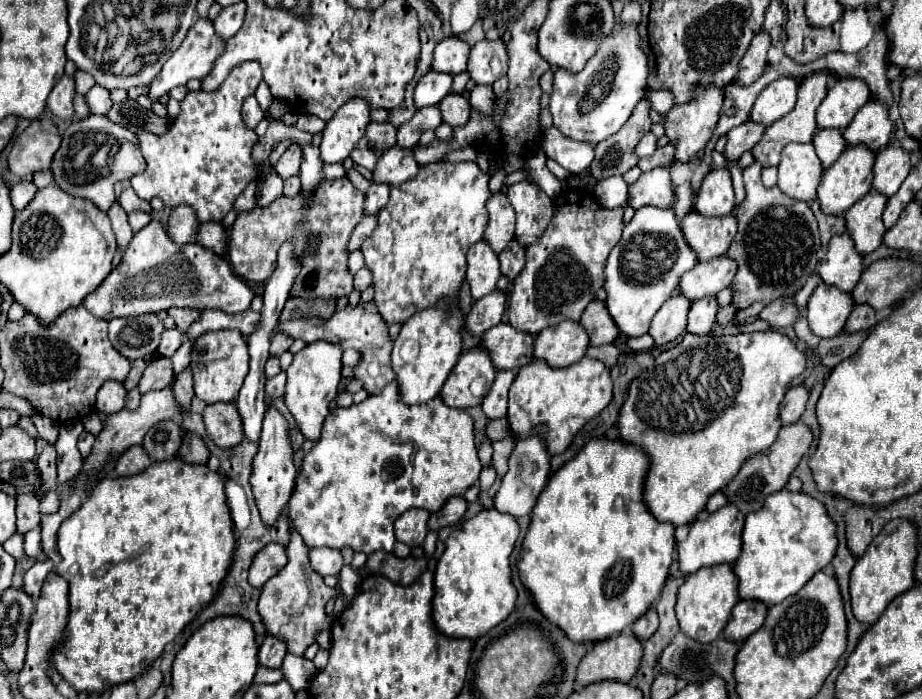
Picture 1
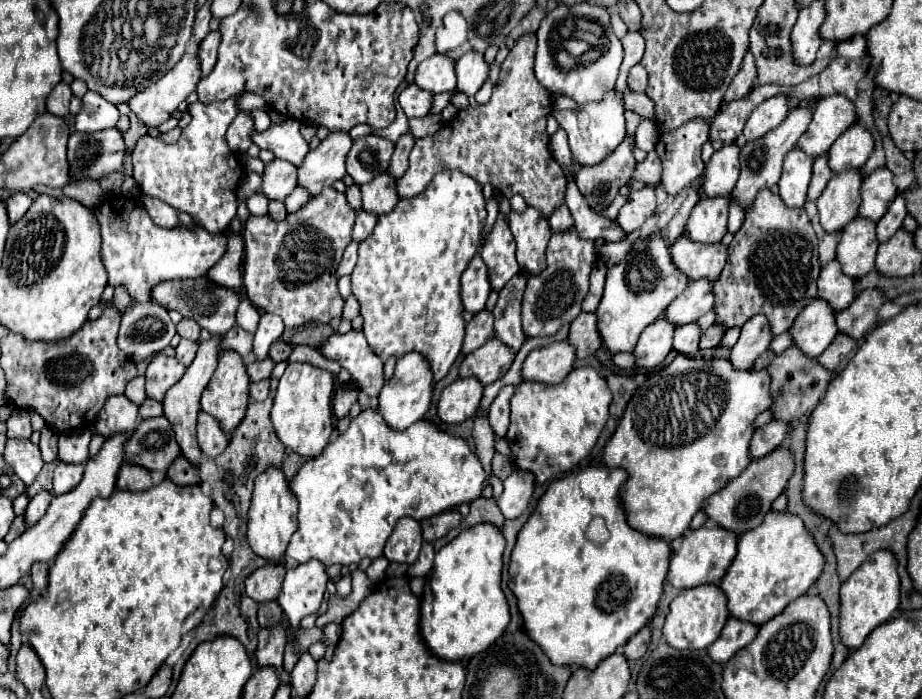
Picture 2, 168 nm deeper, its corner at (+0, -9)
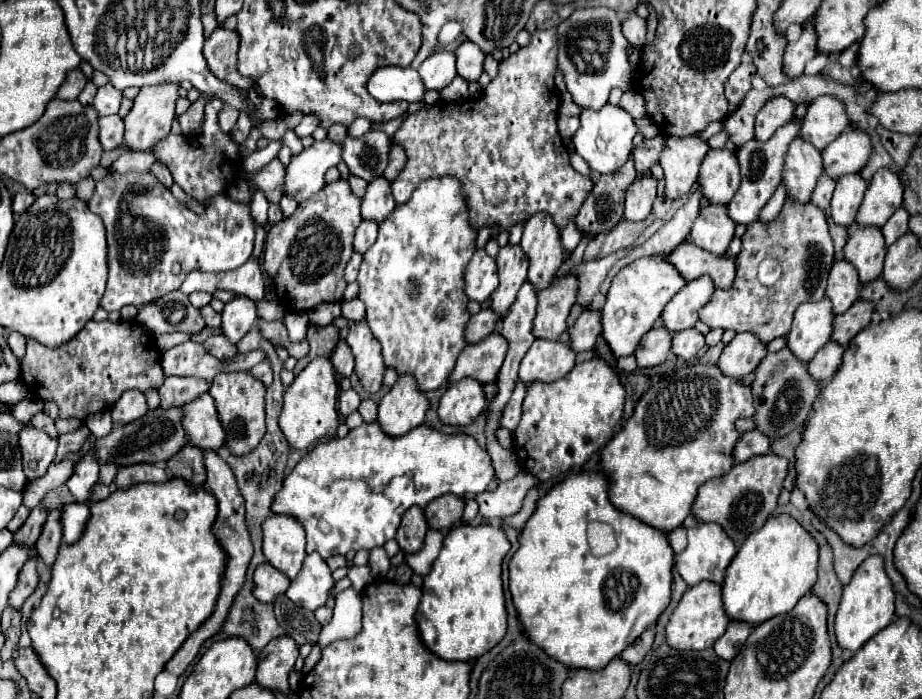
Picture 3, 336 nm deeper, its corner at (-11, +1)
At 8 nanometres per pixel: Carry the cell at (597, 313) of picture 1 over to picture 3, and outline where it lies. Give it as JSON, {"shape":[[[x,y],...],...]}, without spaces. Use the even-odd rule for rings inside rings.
{"shape":[[[584,310],[580,318],[576,320],[574,328],[570,330],[570,346],[576,352],[592,350],[596,344],[596,338],[602,334],[602,320],[598,310]]]}

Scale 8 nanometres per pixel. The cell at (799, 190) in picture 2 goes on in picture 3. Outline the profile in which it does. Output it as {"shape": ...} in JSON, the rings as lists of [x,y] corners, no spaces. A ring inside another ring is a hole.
{"shape":[[[800,136],[790,144],[784,166],[784,184],[788,196],[796,202],[810,202],[816,180],[822,174],[820,154],[820,150],[810,142],[804,142]]]}

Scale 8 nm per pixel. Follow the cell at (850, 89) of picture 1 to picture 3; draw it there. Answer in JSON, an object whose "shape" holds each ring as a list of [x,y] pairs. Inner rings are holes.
{"shape":[[[826,94],[816,98],[808,106],[808,112],[802,120],[800,136],[822,152],[830,142],[834,142],[840,136],[844,128],[848,128],[848,116],[844,114],[844,104],[836,102],[836,98]]]}

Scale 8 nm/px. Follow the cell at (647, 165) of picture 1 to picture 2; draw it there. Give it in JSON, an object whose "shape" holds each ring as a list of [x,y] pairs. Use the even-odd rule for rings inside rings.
{"shape":[[[651,150],[647,154],[647,158],[635,166],[633,178],[641,180],[641,182],[645,182],[649,186],[657,186],[659,184],[659,178],[661,178],[661,160],[659,160],[655,150]]]}

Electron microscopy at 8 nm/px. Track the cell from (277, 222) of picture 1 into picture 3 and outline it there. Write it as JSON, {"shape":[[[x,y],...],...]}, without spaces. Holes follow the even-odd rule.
{"shape":[[[336,180],[308,198],[308,202],[302,202],[292,216],[270,224],[262,270],[274,282],[274,290],[286,310],[308,312],[322,302],[342,302],[346,288],[344,268],[354,252],[352,240],[360,222],[360,198],[354,196],[348,180]]]}

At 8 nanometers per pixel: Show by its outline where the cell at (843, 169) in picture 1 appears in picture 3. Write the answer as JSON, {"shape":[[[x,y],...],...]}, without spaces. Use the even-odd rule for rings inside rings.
{"shape":[[[846,174],[844,178],[836,180],[836,190],[830,206],[830,216],[836,224],[850,226],[854,222],[866,186],[868,182],[860,174]]]}

